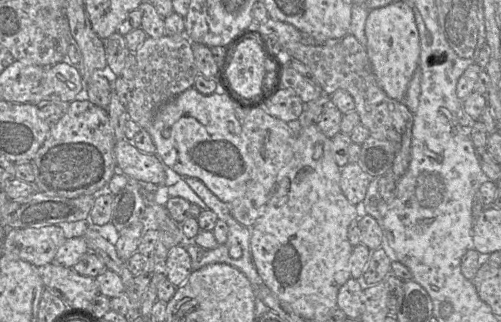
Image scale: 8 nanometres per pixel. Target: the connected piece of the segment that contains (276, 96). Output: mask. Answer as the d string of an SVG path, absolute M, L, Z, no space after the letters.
M277 88L260 105L285 123L297 121L303 111L303 102L292 89Z

